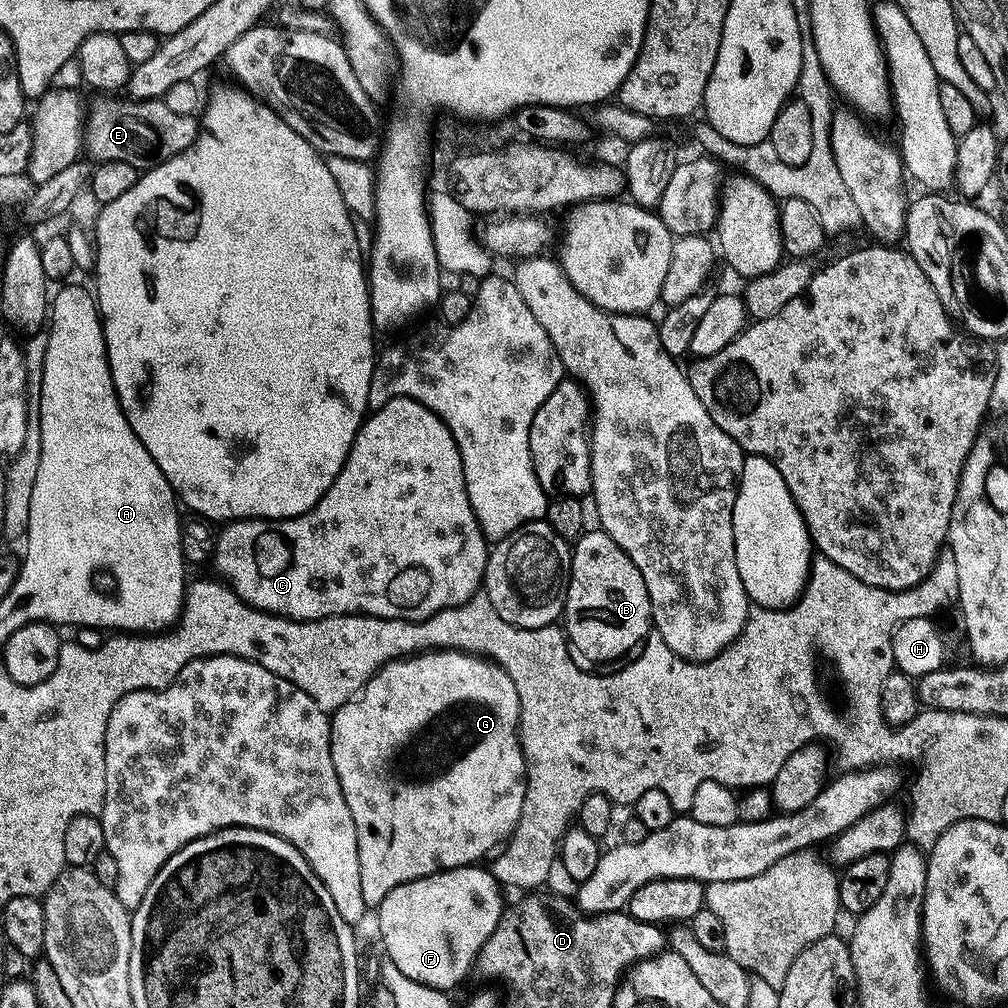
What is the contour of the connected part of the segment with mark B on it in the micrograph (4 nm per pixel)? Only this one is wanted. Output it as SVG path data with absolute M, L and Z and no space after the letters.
M585 531L575 541L568 602L562 617L572 661L585 670L600 670L603 664L631 657L654 631L650 590L646 590L642 570L608 532L595 531Z

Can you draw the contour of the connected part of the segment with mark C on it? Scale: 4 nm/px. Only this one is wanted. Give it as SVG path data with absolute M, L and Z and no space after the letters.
M400 396L397 400L392 400L380 413L369 415L365 419L363 426L360 427L360 433L356 436L354 446L350 450L350 454L346 458L346 466L342 470L342 474L338 474L338 478L334 482L334 486L330 486L330 490L322 498L322 502L318 502L318 506L314 506L314 510L310 510L306 514L302 514L296 520L237 520L225 527L223 531L216 537L216 559L214 561L214 569L221 581L232 589L235 595L239 596L245 604L249 604L251 608L256 608L260 612L268 612L272 616L283 616L286 620L325 620L326 618L334 618L335 616L373 616L374 618L382 618L383 620L409 620L410 622L418 622L434 618L434 614L438 614L442 610L450 610L462 606L466 602L470 602L470 598L481 595L484 586L484 575L488 569L488 557L490 555L490 541L484 537L484 531L480 529L480 523L474 512L472 505L473 493L468 493L469 477L466 475L466 458L461 454L460 447L456 441L456 436L448 429L446 422L436 412L429 410L426 404L421 404L419 399L412 398L407 400L406 397Z

